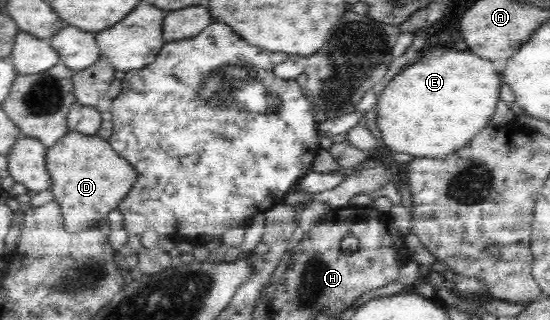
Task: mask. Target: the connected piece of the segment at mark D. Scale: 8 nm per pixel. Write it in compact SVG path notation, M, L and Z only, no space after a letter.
M69 132L47 149L46 168L52 180L50 190L60 204L64 228L70 233L88 230L108 218L138 179L134 167L114 151L109 140L79 132Z

